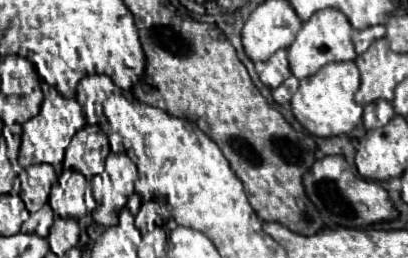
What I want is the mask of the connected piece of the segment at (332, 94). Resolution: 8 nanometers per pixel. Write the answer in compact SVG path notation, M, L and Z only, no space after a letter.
M333 61L321 67L315 75L301 79L297 93L291 99L295 119L317 137L335 137L351 133L361 123L363 107L355 103L353 95L359 89L359 69L355 61Z

